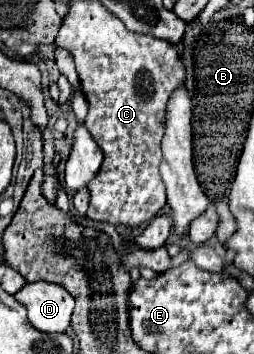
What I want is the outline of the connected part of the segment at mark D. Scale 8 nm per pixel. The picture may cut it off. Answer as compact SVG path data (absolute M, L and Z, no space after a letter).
M31 282L25 284L17 294L19 300L27 308L29 322L39 332L65 332L71 314L75 308L73 296L59 284L51 282Z

